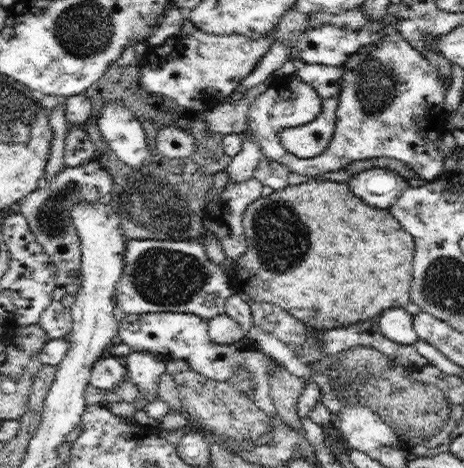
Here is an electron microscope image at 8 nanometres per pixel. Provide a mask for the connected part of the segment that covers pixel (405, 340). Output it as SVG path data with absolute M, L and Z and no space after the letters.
M403 307L385 309L377 320L381 334L394 343L413 345L419 340L412 325L413 315Z

